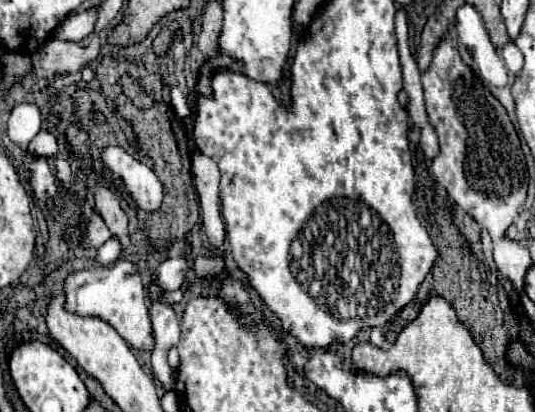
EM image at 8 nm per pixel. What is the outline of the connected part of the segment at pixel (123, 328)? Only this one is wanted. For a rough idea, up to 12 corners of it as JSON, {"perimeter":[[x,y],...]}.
{"perimeter":[[131,261],[65,279],[67,309],[153,349],[147,291]]}

